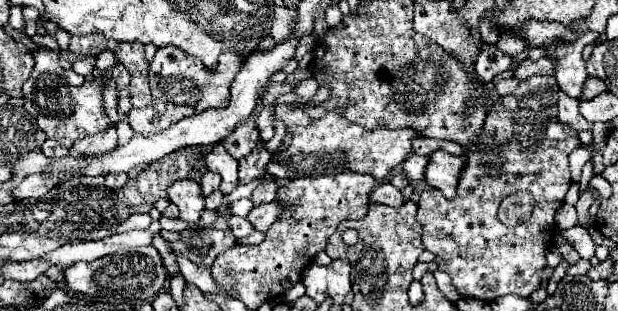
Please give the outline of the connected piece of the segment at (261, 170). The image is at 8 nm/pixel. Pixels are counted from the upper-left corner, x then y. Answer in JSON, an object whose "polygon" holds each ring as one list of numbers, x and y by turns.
{"polygon":[[262,141,258,143,258,149,254,149,252,155,240,161,240,171,238,171,238,181,240,185,248,185,254,179,260,179,266,175,266,165,270,161,270,153,262,147]]}

